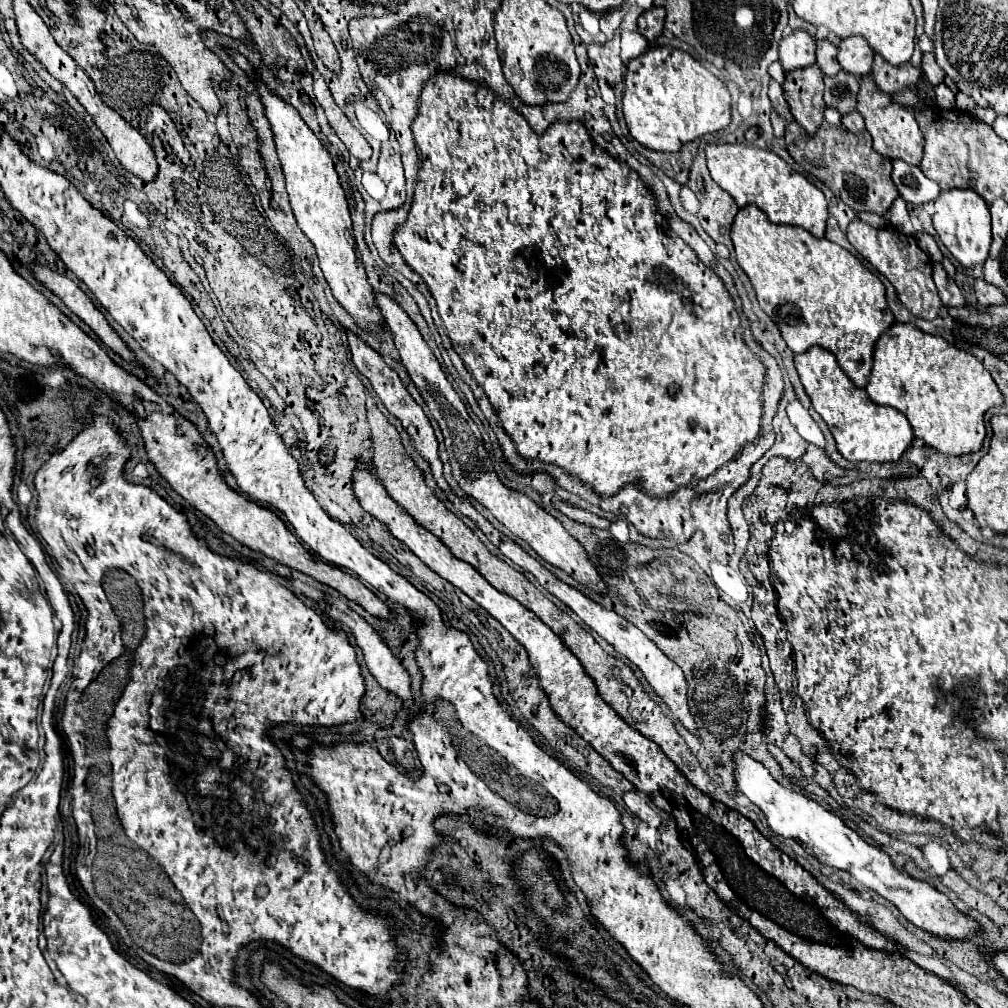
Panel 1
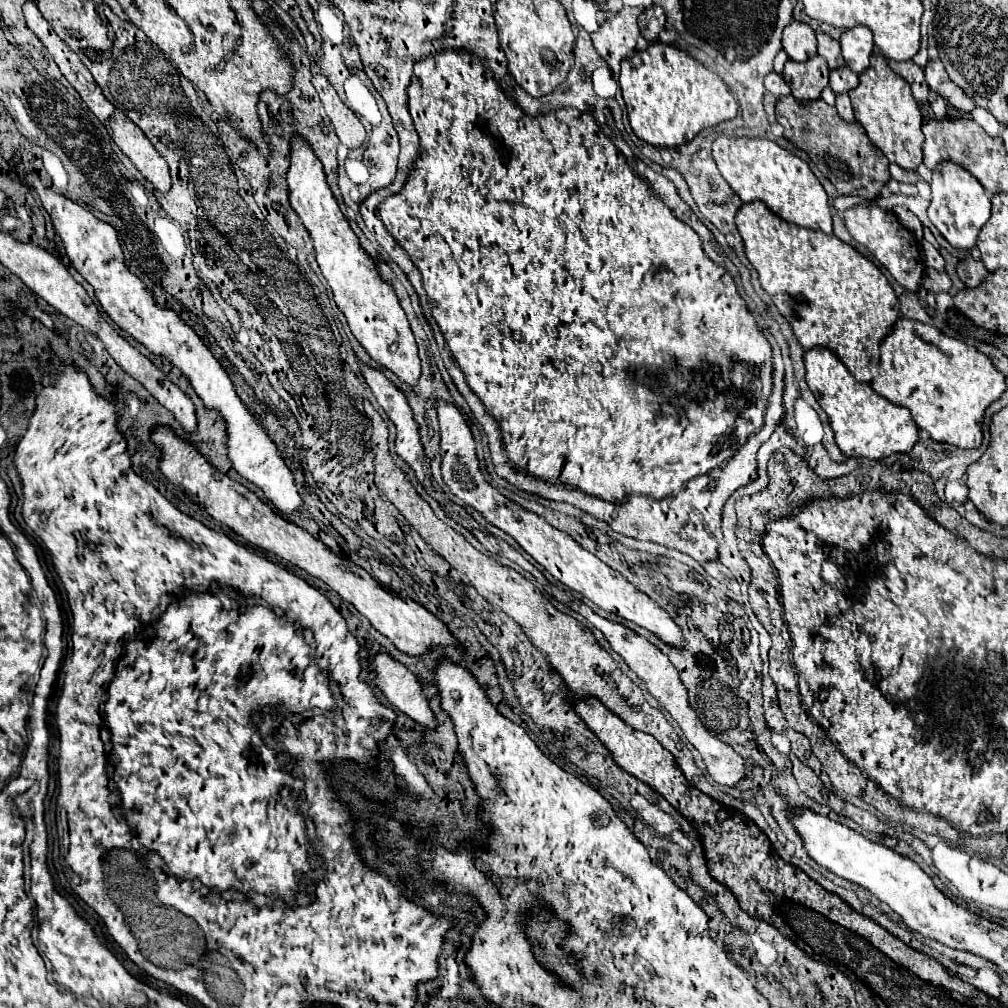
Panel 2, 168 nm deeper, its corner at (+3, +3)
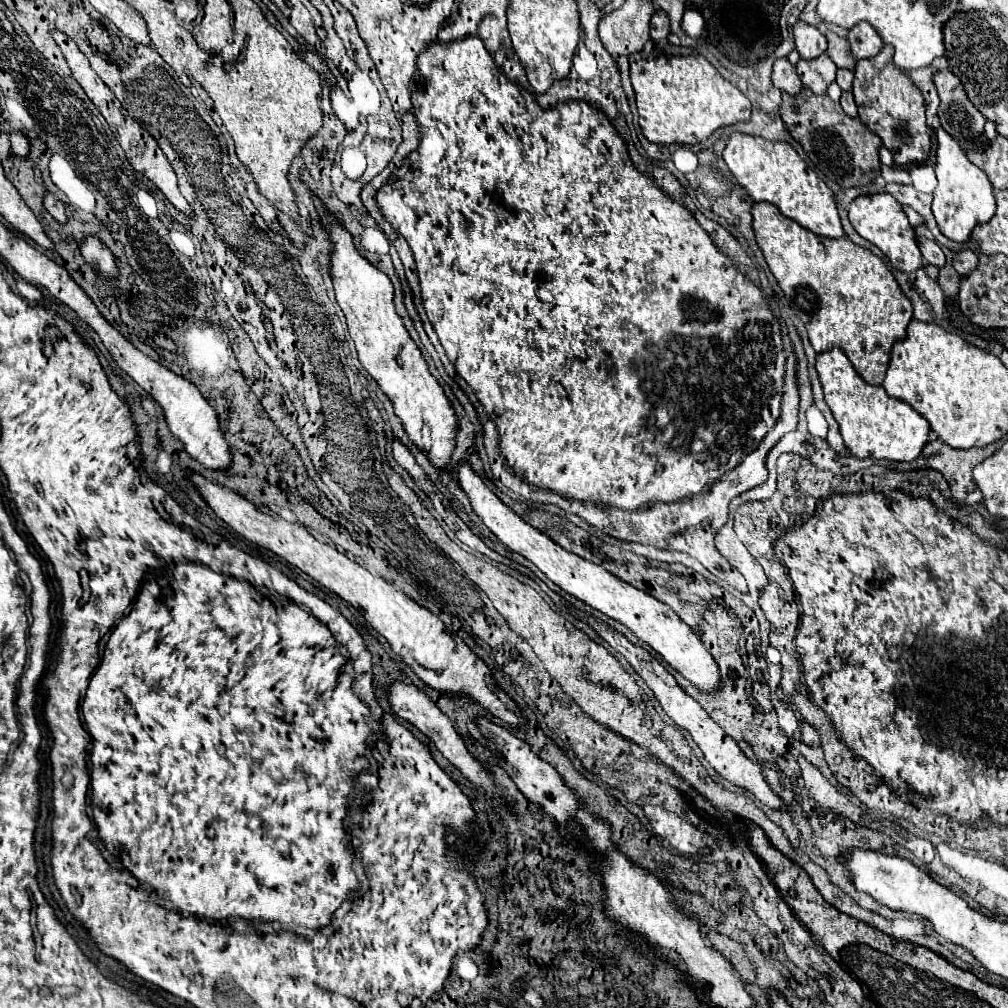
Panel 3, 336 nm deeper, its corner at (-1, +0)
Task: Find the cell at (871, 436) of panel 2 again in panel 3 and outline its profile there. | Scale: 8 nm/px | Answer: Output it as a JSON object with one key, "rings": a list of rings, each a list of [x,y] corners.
{"rings":[[[841,349],[819,353],[815,367],[823,385],[825,401],[841,427],[845,447],[851,455],[859,459],[871,457],[907,463],[919,457],[929,439],[931,427],[915,409],[911,409],[911,405],[889,397],[883,387],[871,387],[865,383]]]}

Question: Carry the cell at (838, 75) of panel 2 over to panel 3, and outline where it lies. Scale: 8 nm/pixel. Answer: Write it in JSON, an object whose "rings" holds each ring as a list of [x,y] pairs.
{"rings":[[[837,69],[837,83],[843,91],[849,91],[853,85],[853,71],[849,69]]]}

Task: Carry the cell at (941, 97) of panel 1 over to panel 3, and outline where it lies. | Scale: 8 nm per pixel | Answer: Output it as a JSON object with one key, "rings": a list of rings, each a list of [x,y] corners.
{"rings":[[[943,129],[937,131],[937,187],[933,191],[933,215],[935,221],[945,237],[957,243],[969,241],[969,235],[977,223],[987,223],[995,213],[995,197],[993,187],[987,179],[987,175],[973,165],[959,143],[951,139]]]}

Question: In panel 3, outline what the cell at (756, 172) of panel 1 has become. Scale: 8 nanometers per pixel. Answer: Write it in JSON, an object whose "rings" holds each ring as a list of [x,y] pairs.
{"rings":[[[733,133],[723,159],[737,183],[743,185],[755,201],[767,201],[781,209],[781,213],[801,227],[823,235],[823,237],[843,237],[841,219],[837,213],[837,203],[833,191],[823,179],[797,155],[797,151],[783,141],[769,141],[763,137],[751,137],[743,133]]]}

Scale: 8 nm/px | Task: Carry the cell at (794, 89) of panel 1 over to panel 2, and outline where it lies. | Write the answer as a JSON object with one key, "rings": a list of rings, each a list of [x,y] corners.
{"rings":[[[813,56],[805,62],[787,60],[783,78],[789,82],[793,98],[801,104],[809,104],[819,100],[821,90],[829,84],[829,68],[821,56]]]}

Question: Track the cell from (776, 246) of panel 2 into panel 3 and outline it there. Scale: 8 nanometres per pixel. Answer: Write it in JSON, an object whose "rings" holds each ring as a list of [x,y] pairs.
{"rings":[[[755,203],[751,213],[757,243],[785,297],[793,301],[795,315],[805,323],[813,349],[817,353],[831,347],[843,349],[855,371],[869,385],[881,385],[891,347],[905,337],[913,317],[913,305],[903,295],[889,267],[847,237],[827,239],[805,231],[779,213],[773,203]]]}

